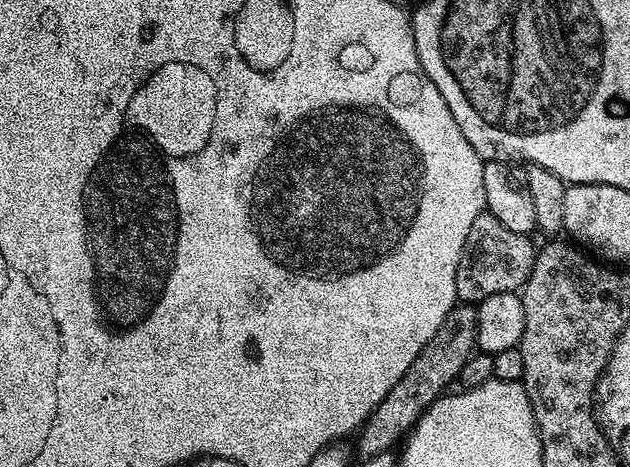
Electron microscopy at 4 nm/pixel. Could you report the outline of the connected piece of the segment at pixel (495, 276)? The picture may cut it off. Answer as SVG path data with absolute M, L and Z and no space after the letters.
M489 212L472 220L460 264L456 268L456 296L462 304L477 304L496 292L518 292L534 267L535 239L529 234L512 232Z

